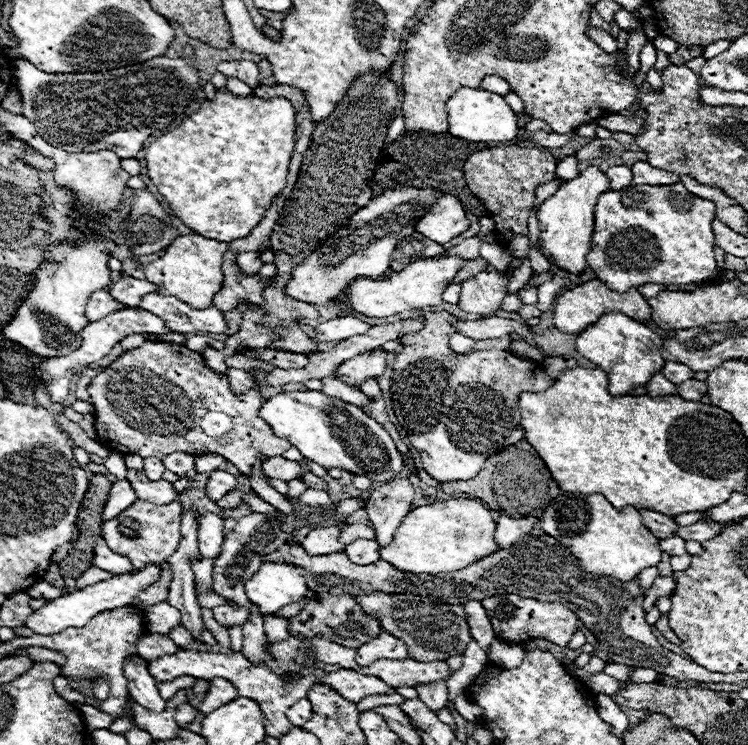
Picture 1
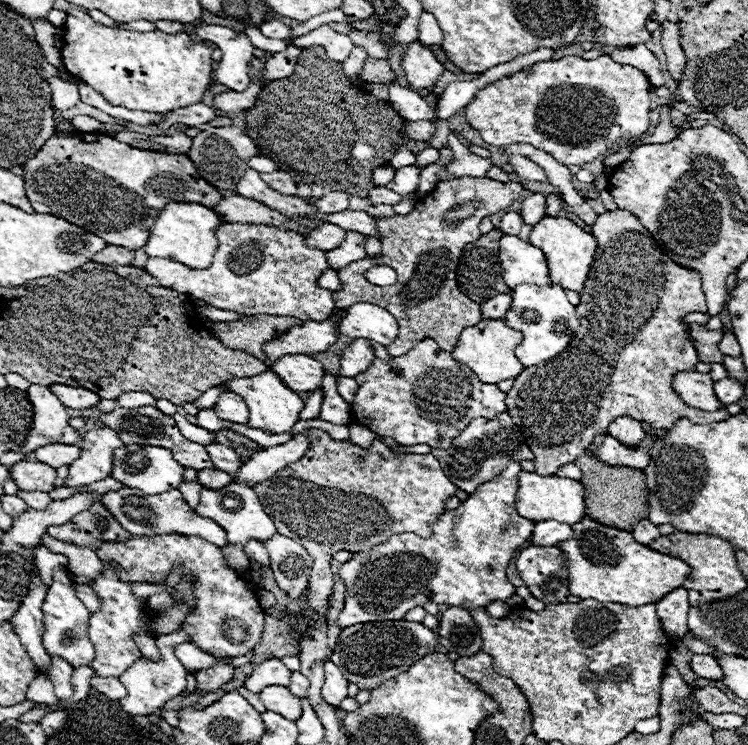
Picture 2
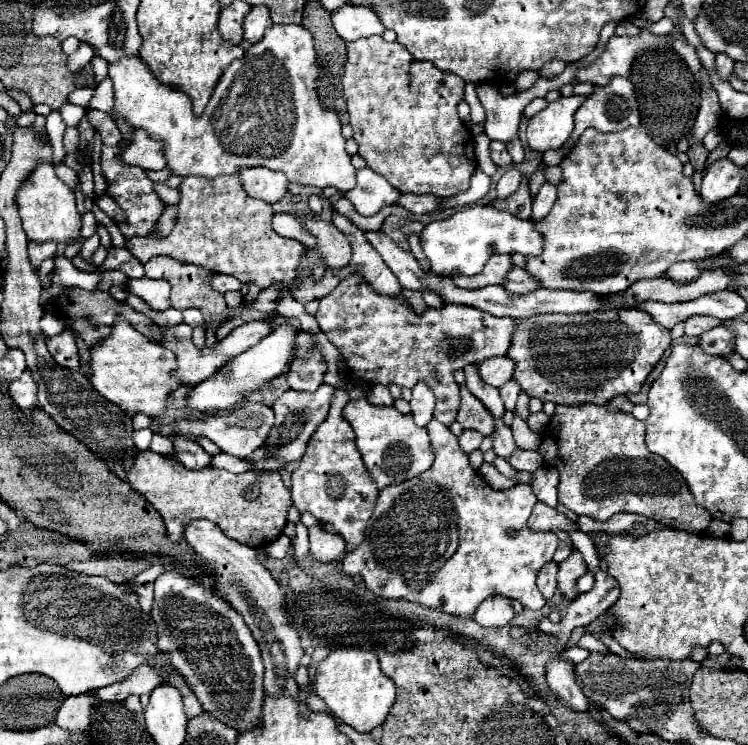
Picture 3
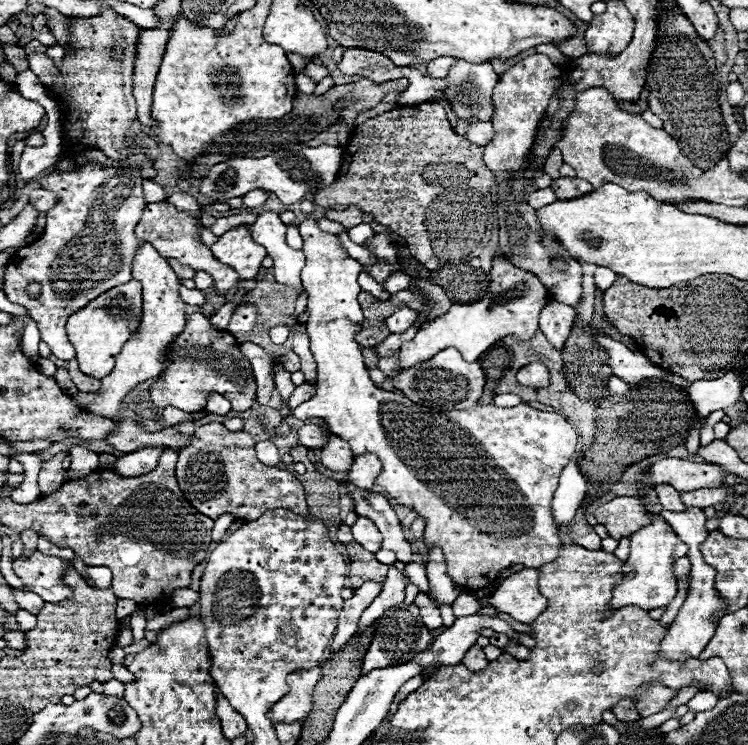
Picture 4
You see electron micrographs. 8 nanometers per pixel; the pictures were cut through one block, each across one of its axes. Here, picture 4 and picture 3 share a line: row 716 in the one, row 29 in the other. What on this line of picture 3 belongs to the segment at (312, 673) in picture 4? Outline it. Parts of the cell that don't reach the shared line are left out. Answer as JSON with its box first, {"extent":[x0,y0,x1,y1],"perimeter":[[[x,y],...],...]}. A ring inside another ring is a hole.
{"extent":[108,26,356,192],"perimeter":[[[272,26],[262,42],[252,44],[244,58],[234,60],[222,72],[212,98],[200,116],[192,112],[192,102],[184,92],[158,84],[158,80],[148,74],[148,68],[144,68],[140,56],[128,56],[116,64],[108,64],[108,76],[114,82],[116,112],[122,114],[132,126],[144,128],[152,138],[166,142],[166,166],[172,174],[216,178],[220,174],[234,174],[240,168],[264,166],[284,172],[290,182],[298,184],[318,188],[334,186],[340,192],[350,192],[356,186],[356,170],[350,164],[350,154],[346,152],[342,122],[338,114],[324,108],[318,98],[316,50],[312,34],[304,26]]]}

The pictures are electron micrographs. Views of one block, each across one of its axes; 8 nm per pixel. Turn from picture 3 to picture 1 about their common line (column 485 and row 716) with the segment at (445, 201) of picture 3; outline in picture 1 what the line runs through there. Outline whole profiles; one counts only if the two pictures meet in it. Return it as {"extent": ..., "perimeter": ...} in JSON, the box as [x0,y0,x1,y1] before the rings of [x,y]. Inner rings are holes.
{"extent":[174,702,198,728],"perimeter":[[[186,702],[186,704],[180,704],[180,706],[176,708],[176,712],[174,712],[174,720],[176,720],[176,724],[180,724],[180,728],[184,728],[186,724],[194,722],[196,714],[198,714],[198,710]]]}

